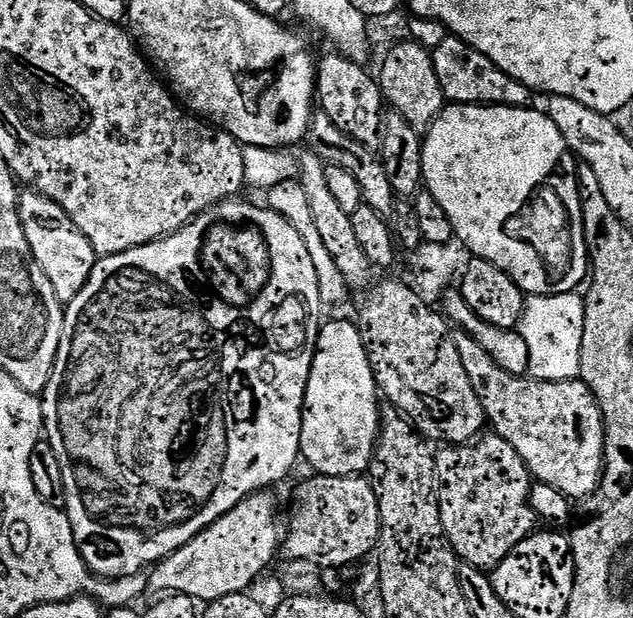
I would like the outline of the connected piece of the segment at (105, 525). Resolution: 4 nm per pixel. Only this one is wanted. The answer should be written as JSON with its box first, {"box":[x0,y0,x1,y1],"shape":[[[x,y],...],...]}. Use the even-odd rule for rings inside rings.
{"box":[41,199,324,579],"shape":[[[231,199],[222,201],[219,205],[213,205],[210,209],[203,211],[199,217],[190,221],[180,231],[176,231],[167,237],[161,237],[158,241],[129,249],[123,253],[117,253],[111,257],[98,257],[94,262],[94,270],[88,279],[88,283],[84,283],[84,291],[80,291],[80,295],[76,295],[76,299],[72,299],[65,306],[64,327],[68,327],[68,329],[62,329],[60,351],[56,355],[54,370],[45,393],[41,394],[44,437],[45,440],[49,441],[52,451],[56,451],[56,459],[60,459],[60,471],[64,471],[64,495],[66,496],[64,512],[74,532],[76,547],[91,573],[97,576],[107,579],[132,577],[135,573],[144,571],[144,563],[150,564],[151,567],[157,565],[158,560],[154,558],[154,519],[156,517],[162,519],[160,525],[164,523],[164,519],[182,519],[184,521],[182,531],[178,529],[178,535],[174,535],[174,545],[180,543],[180,547],[184,547],[184,543],[188,543],[196,535],[200,535],[200,531],[204,531],[212,523],[216,523],[216,519],[228,515],[228,511],[232,511],[232,507],[239,505],[244,498],[274,487],[270,485],[284,480],[293,471],[294,464],[299,464],[302,452],[302,410],[306,404],[306,384],[308,383],[308,375],[312,371],[312,359],[318,342],[318,330],[324,324],[324,316],[322,317],[324,306],[316,283],[316,263],[312,263],[312,255],[308,255],[308,247],[304,247],[304,239],[300,239],[296,227],[292,227],[292,223],[288,223],[288,219],[284,219],[269,207],[263,207],[261,204],[259,204],[260,206],[249,205],[248,202],[242,200]]]}

